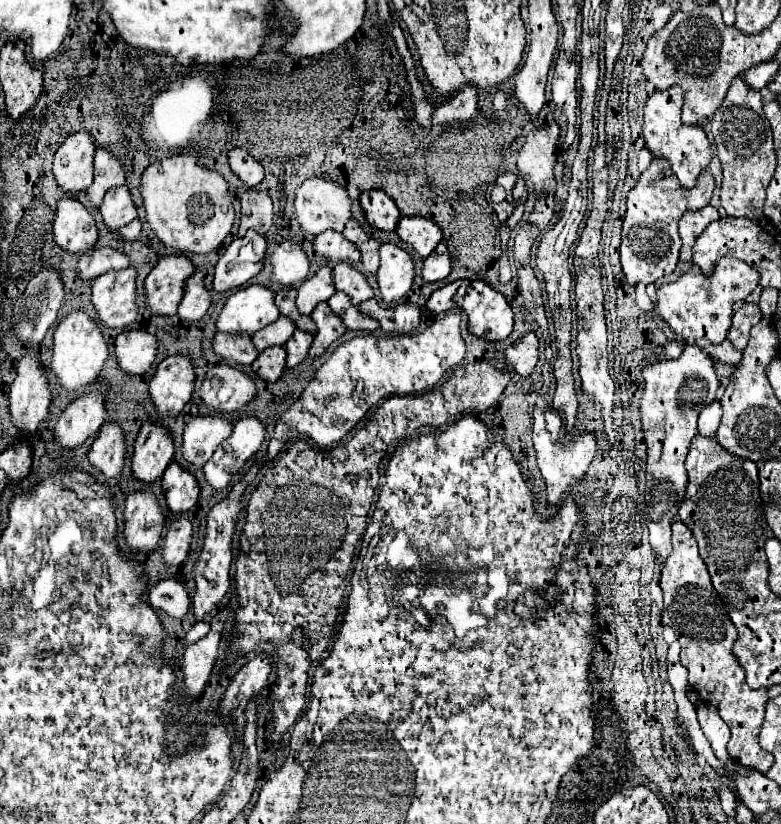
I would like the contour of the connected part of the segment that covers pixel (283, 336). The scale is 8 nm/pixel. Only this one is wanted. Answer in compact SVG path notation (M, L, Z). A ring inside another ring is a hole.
M280 316L276 322L266 326L264 330L256 332L252 336L252 344L256 346L258 352L262 352L262 350L266 350L270 346L284 346L294 330L296 330L294 322L290 318L286 318L286 316Z

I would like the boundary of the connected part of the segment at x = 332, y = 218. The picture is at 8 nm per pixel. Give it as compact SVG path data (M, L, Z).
M310 178L296 190L294 214L300 228L308 234L320 234L328 228L342 232L350 220L350 202L344 186L322 178Z

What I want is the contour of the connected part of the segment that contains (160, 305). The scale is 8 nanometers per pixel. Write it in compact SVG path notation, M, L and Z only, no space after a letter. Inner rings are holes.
M184 256L162 258L144 282L148 310L158 316L174 316L184 294L184 280L192 272L194 266Z

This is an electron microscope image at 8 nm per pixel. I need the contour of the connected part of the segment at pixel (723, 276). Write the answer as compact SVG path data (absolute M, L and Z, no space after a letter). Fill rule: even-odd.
M720 258L710 278L706 278L698 266L692 266L676 282L662 284L658 288L656 306L660 318L686 342L694 342L696 338L708 338L712 344L720 344L722 340L726 340L730 328L732 304L744 300L756 286L758 286L758 272L752 266L736 258ZM714 310L716 310L716 318L714 318Z

